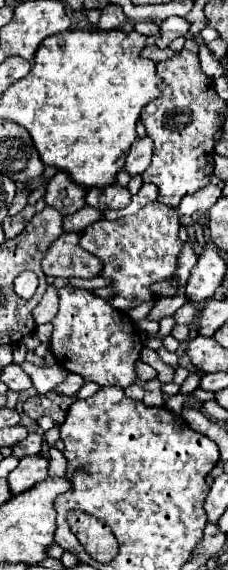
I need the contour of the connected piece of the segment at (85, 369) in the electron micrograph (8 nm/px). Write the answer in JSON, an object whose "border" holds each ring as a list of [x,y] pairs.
{"border":[[[60,288],[60,310],[52,320],[54,332],[50,340],[50,352],[54,354],[58,366],[66,372],[80,374],[86,382],[96,382],[100,386],[120,386],[126,388],[136,382],[134,364],[140,358],[142,340],[140,332],[126,314],[112,310],[106,300],[94,296],[84,288]]]}

